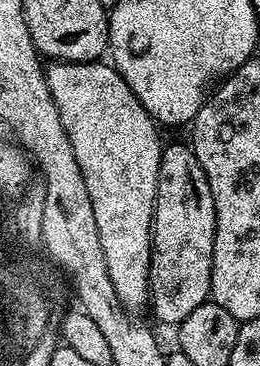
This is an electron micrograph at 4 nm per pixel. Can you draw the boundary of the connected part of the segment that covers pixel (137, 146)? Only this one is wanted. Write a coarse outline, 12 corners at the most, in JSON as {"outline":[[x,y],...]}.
{"outline":[[108,62],[45,80],[125,310],[149,302],[158,124]]}

